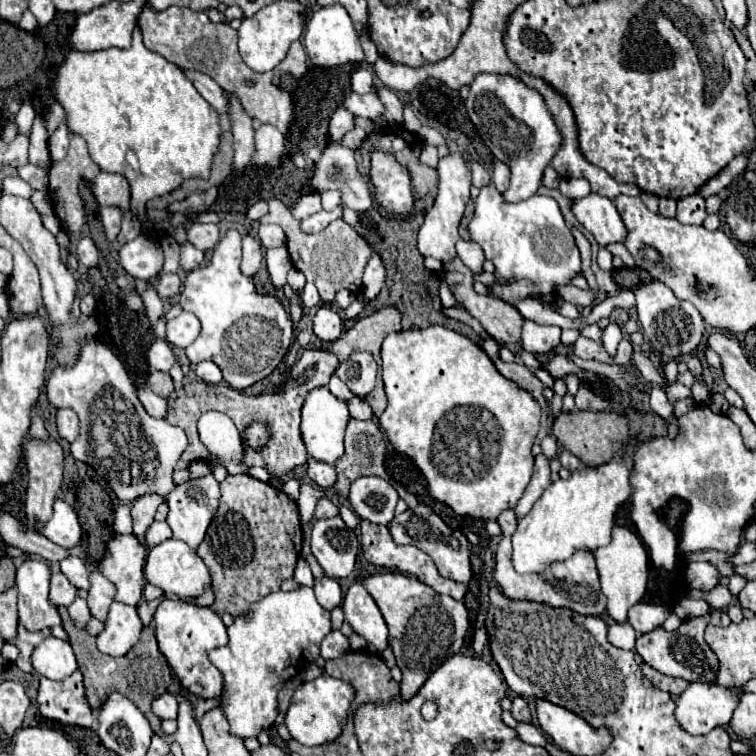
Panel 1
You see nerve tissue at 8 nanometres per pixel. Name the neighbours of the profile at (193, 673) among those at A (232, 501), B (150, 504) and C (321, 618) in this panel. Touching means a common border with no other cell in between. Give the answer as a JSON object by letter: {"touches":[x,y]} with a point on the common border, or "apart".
{"A":{"touches":[215,611]},"B":"apart","C":{"touches":[213,662]}}

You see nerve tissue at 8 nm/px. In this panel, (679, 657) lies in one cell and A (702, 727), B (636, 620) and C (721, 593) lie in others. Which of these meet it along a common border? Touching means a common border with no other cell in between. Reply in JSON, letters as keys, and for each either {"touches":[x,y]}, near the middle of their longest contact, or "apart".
{"A":{"touches":[702,681]},"B":{"touches":[650,630]},"C":{"touches":[717,608]}}

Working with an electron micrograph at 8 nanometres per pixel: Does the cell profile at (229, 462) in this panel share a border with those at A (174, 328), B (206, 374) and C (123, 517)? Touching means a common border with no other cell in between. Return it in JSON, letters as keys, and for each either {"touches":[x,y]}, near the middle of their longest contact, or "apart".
{"A":"apart","B":"apart","C":"apart"}

